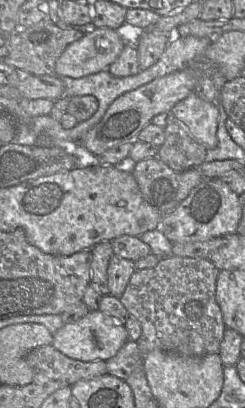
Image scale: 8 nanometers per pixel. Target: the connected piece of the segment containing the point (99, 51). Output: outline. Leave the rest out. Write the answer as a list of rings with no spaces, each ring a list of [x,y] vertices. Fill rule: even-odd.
[[[89,27],[83,36],[68,45],[55,64],[54,75],[60,78],[80,78],[108,70],[125,47],[123,35],[111,28]]]

